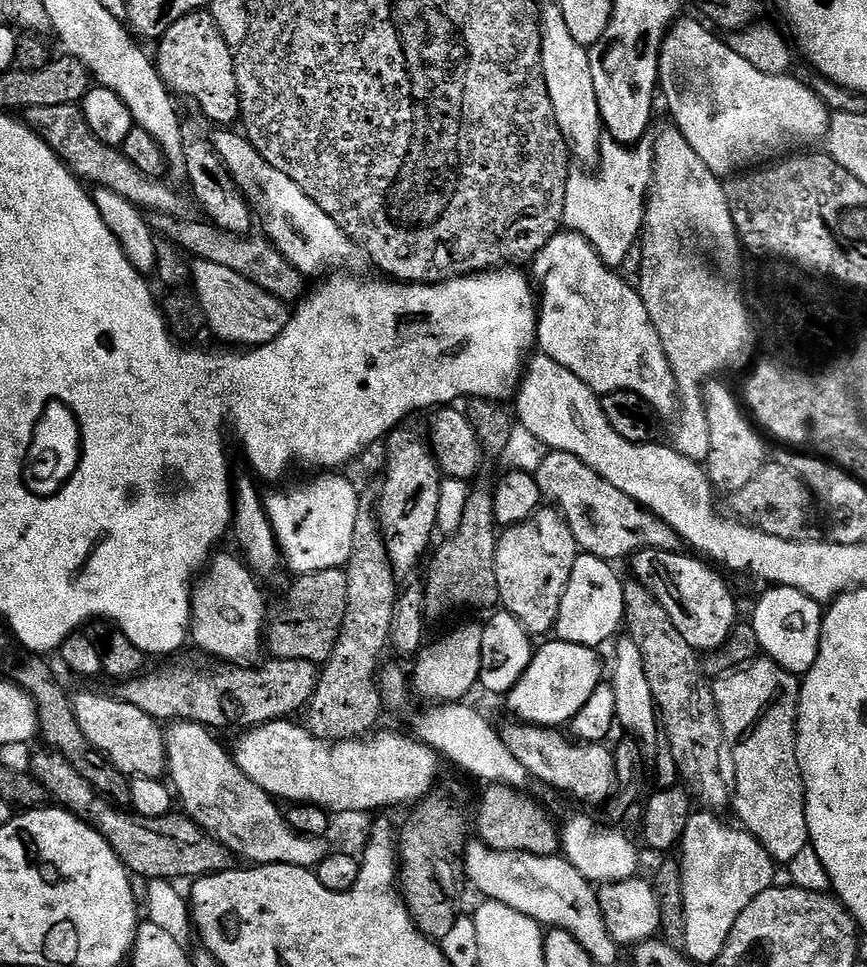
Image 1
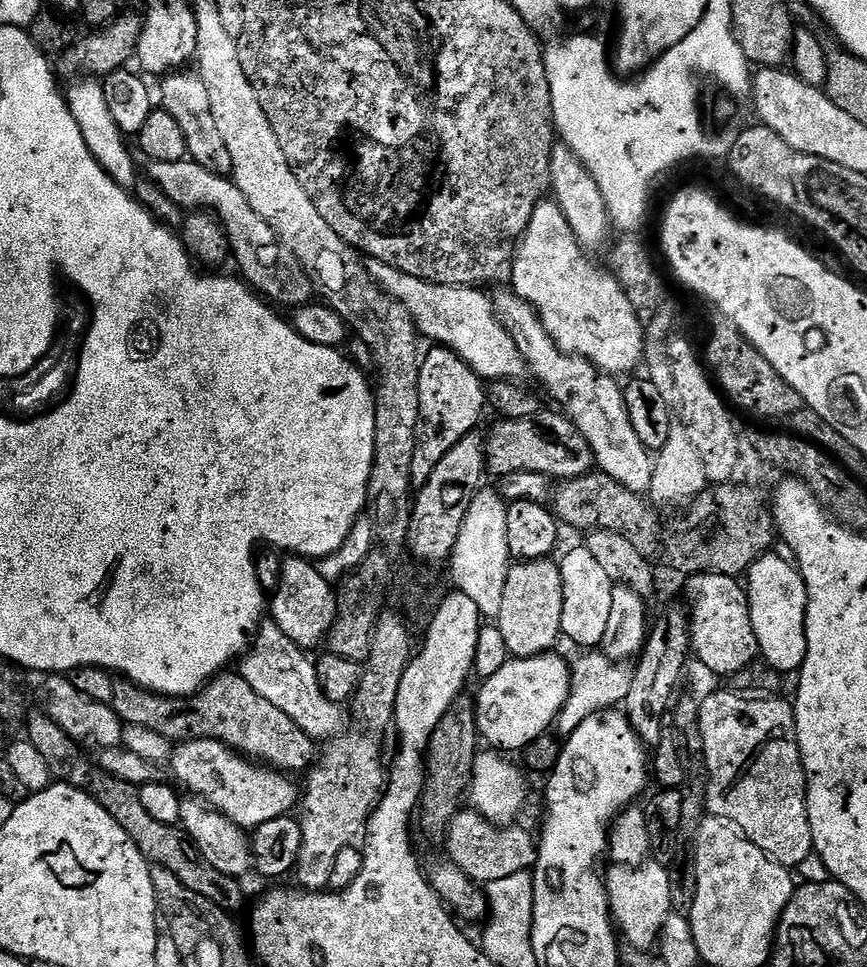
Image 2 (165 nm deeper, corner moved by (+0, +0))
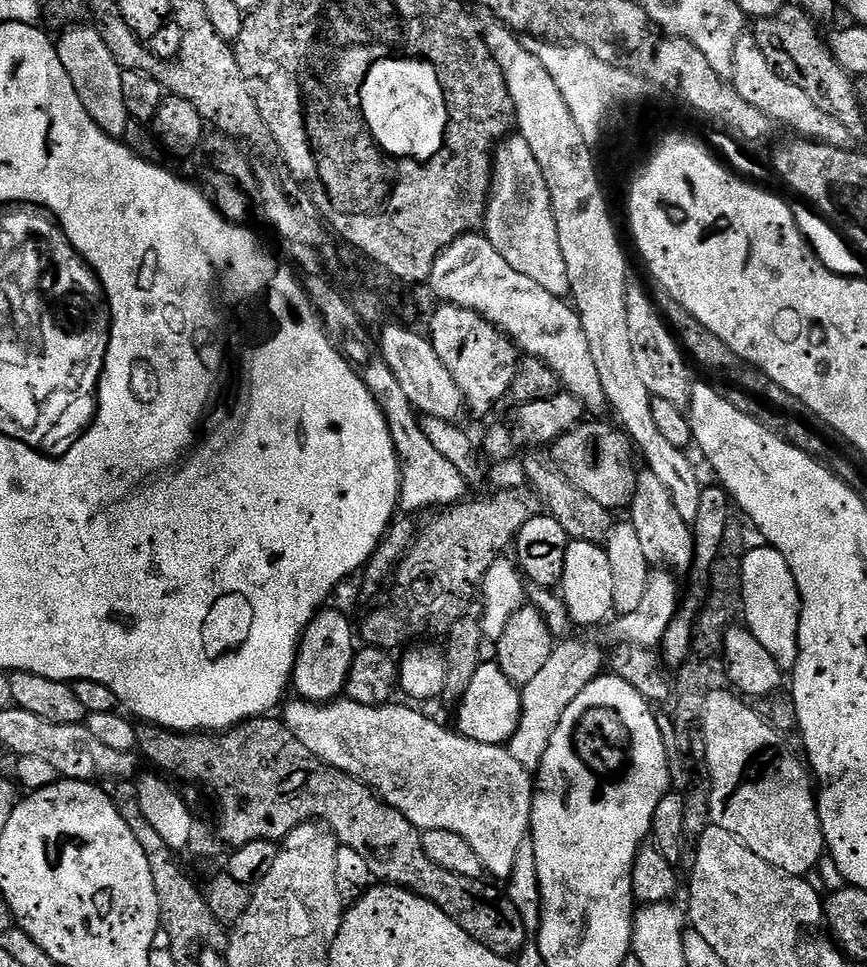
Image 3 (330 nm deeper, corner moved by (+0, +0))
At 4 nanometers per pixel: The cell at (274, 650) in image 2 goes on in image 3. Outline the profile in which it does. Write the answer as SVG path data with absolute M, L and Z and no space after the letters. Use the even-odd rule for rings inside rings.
M292 698L292 701L290 700L291 699L283 705L283 708L285 708L284 713L282 713L282 719L286 727L294 734L294 738L298 738L298 742L302 742L302 746L306 746L306 750L310 750L310 754L314 754L322 763L328 764L331 768L342 770L356 780L361 780L363 784L367 784L380 799L385 800L390 806L394 806L402 814L406 814L406 818L410 818L410 822L415 828L421 830L454 830L454 834L458 834L462 838L466 838L466 842L470 842L474 854L478 854L478 858L484 864L489 877L497 876L497 878L492 878L495 878L497 881L501 880L500 882L508 880L511 872L514 870L514 862L518 855L518 848L522 840L530 834L532 827L532 793L534 791L534 780L530 775L529 769L524 768L518 763L517 760L508 753L507 747L498 744L487 744L486 742L474 742L470 738L460 735L459 731L452 729L451 732L450 729L443 728L438 721L431 720L428 716L423 716L423 714L416 709L419 707L416 706L410 706L414 708L407 708L404 704L396 704L397 702L366 706L365 704L359 704L347 698L333 700L327 704L315 704L314 702L301 698Z

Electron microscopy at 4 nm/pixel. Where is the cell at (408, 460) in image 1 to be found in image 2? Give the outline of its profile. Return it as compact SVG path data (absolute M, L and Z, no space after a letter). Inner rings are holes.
M432 346L423 353L418 374L418 406L420 426L414 446L412 483L419 486L434 474L434 466L442 462L450 449L458 446L466 434L477 431L476 423L486 412L486 384L461 356L443 346Z

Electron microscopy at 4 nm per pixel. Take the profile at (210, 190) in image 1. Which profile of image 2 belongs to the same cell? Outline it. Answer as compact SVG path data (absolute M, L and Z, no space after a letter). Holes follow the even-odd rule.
M178 70L169 73L161 81L162 88L160 92L158 90L159 97L160 94L162 96L160 106L177 119L178 126L185 135L189 159L198 162L200 166L205 166L211 173L229 177L233 170L233 162L226 142L215 125L214 114L211 113L210 94L207 93L199 73L194 70L188 71Z

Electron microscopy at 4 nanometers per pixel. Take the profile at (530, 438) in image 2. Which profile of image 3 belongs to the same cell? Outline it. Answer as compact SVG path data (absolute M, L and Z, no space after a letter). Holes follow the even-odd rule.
M582 422L562 434L550 448L550 456L570 483L578 486L582 494L590 494L594 502L602 502L610 510L627 509L632 502L638 483L638 452L633 440L615 423L588 424Z

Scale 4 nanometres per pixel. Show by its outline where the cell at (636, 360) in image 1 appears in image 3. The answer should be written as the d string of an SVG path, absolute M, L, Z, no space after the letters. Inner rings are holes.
M519 134L507 137L495 149L494 175L488 198L488 214L484 217L488 241L526 278L534 278L538 286L546 286L550 294L564 298L569 295L566 258L562 258L562 246L558 238L558 226L550 202L550 190L534 150Z

